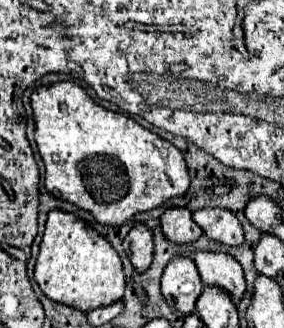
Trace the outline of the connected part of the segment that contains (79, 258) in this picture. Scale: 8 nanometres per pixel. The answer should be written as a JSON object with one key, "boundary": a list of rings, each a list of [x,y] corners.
{"boundary":[[[61,209],[49,211],[35,265],[35,281],[49,299],[81,311],[109,305],[121,299],[125,289],[121,259],[113,245],[95,229],[87,229],[85,223],[77,223],[73,213],[65,213]]]}

